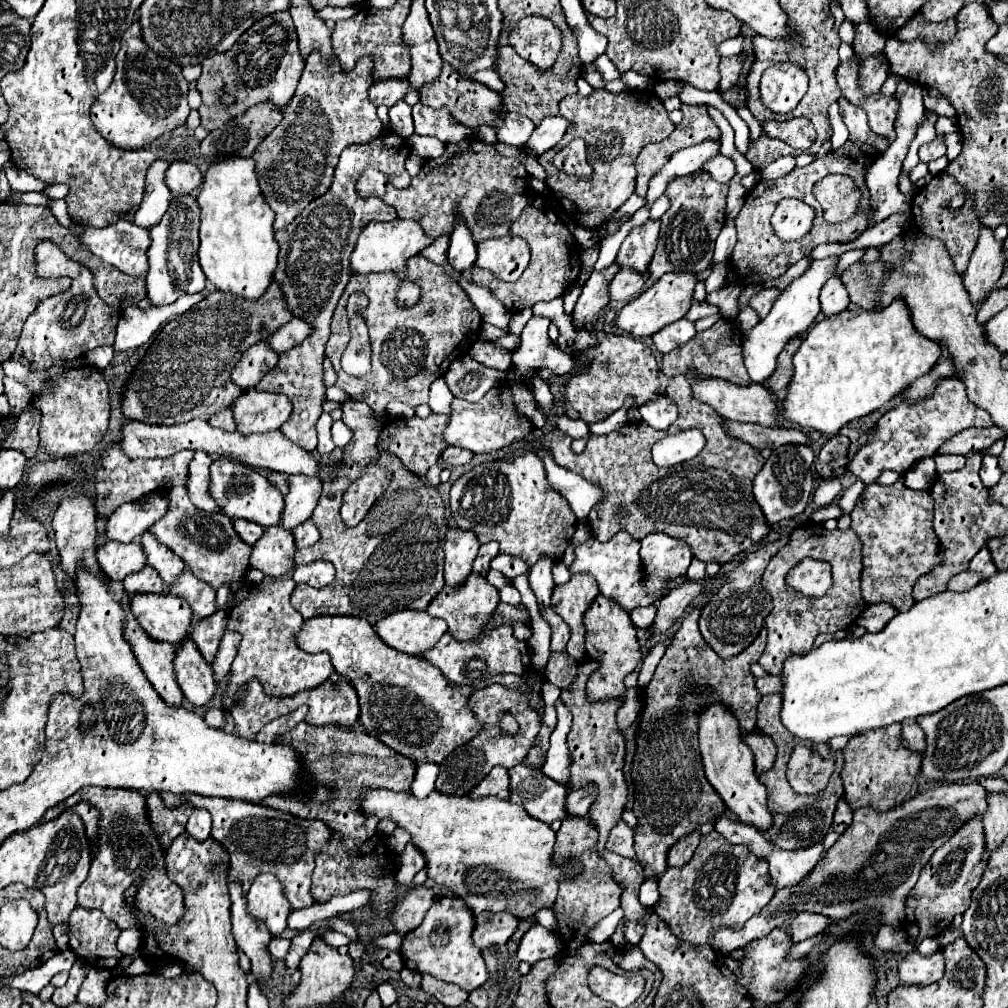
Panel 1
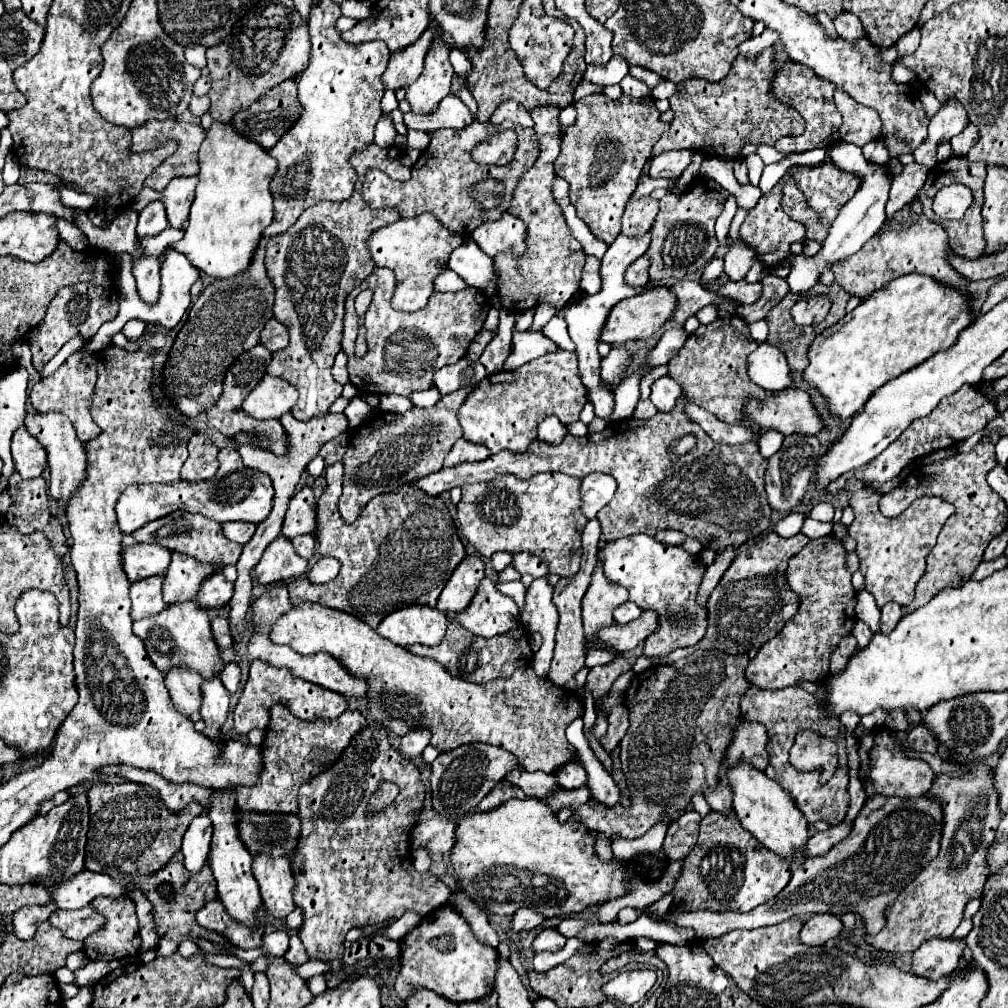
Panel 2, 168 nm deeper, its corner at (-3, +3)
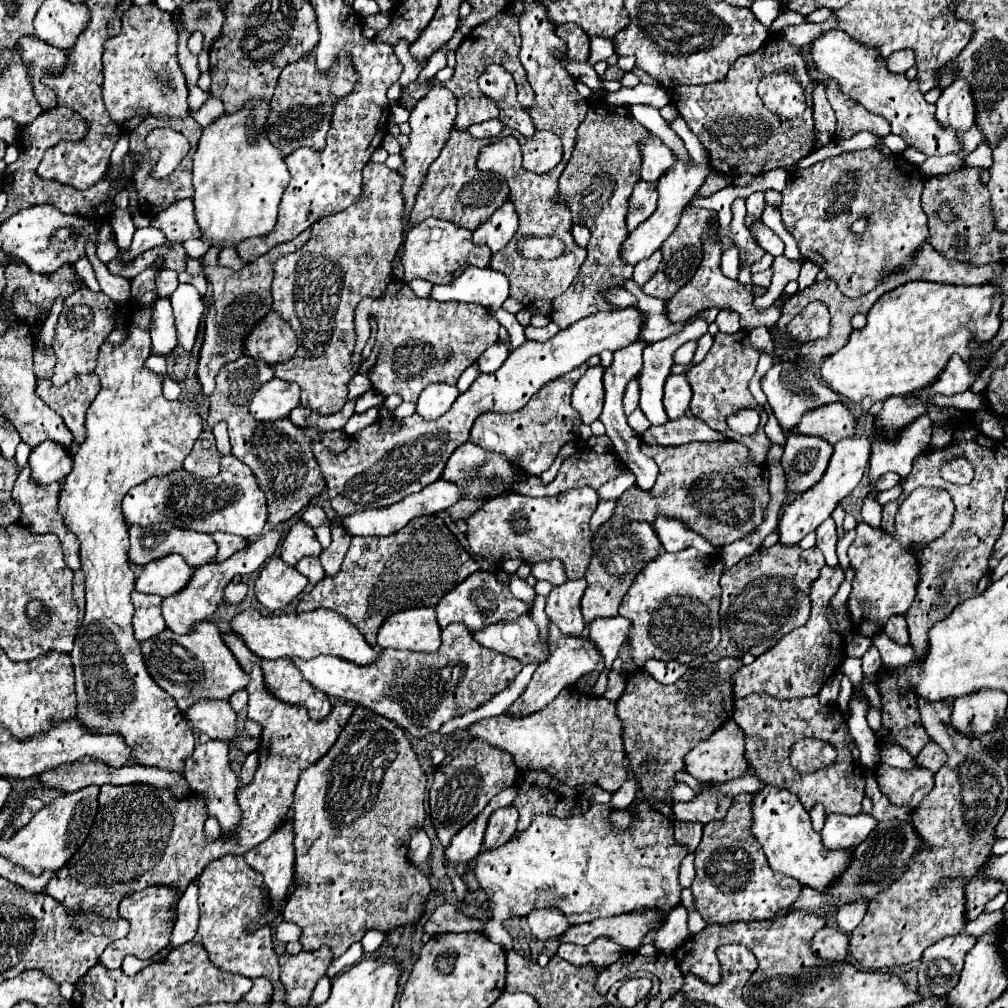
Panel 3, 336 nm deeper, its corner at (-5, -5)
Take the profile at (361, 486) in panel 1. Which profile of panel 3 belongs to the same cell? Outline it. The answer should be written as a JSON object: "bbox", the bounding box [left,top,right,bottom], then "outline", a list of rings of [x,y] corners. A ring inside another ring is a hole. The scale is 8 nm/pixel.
{"bbox":[313,307,645,577],"outline":[[[635,307],[601,311],[597,315],[585,317],[561,329],[553,339],[545,343],[525,341],[519,349],[511,351],[507,361],[495,373],[481,373],[471,383],[471,387],[457,397],[451,409],[439,419],[425,421],[417,413],[401,419],[383,417],[377,423],[355,433],[351,437],[349,449],[341,455],[331,455],[321,443],[315,443],[313,453],[327,481],[329,501],[335,511],[333,529],[337,531],[333,535],[333,543],[319,555],[325,575],[335,577],[339,573],[351,543],[351,537],[345,537],[347,533],[341,527],[343,517],[365,509],[389,507],[401,501],[403,497],[421,491],[425,485],[441,479],[447,457],[453,453],[453,449],[457,449],[457,445],[469,441],[471,425],[481,413],[485,411],[511,413],[521,409],[531,399],[531,395],[537,393],[545,383],[583,365],[589,357],[599,355],[603,351],[617,351],[639,341],[643,321],[645,321],[643,311]]]}

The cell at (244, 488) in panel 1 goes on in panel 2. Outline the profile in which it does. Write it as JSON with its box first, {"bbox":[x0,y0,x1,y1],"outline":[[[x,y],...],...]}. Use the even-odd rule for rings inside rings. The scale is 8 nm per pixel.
{"bbox":[117,447,273,533],"outline":[[[225,447],[219,451],[219,469],[217,473],[201,483],[191,481],[175,481],[175,483],[151,483],[151,485],[131,485],[127,487],[117,505],[117,523],[123,533],[133,533],[135,529],[155,521],[173,511],[189,511],[189,513],[203,513],[217,523],[225,521],[247,521],[247,523],[261,523],[273,507],[273,485],[265,473],[251,477],[251,469],[243,465],[239,453],[233,447]]]}

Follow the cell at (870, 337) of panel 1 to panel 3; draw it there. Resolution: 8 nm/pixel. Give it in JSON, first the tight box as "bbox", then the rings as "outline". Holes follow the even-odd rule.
{"bbox":[821,281,1001,411],"outline":[[[909,281],[893,291],[887,291],[877,299],[877,303],[867,313],[867,325],[863,329],[853,329],[845,347],[829,355],[821,367],[821,377],[839,395],[855,401],[855,405],[869,411],[873,403],[883,401],[889,395],[907,395],[927,387],[945,369],[953,353],[967,357],[969,339],[989,341],[989,337],[999,331],[999,309],[1001,309],[1001,289],[995,285],[979,287],[957,287],[931,281]]]}

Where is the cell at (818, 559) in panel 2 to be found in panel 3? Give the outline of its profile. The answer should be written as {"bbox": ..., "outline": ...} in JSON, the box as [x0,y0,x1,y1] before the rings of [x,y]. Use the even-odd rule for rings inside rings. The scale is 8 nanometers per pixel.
{"bbox":[733,565,845,699],"outline":[[[825,565],[821,569],[809,593],[811,597],[809,621],[803,627],[787,633],[773,649],[765,651],[751,665],[745,665],[735,673],[733,677],[735,699],[747,697],[751,693],[767,693],[775,699],[801,699],[801,697],[813,697],[821,691],[829,675],[837,671],[845,651],[845,639],[841,633],[837,633],[831,627],[831,619],[829,619],[829,611],[831,611],[829,603],[843,581],[845,581],[845,575],[841,565],[835,565],[835,567]]]}

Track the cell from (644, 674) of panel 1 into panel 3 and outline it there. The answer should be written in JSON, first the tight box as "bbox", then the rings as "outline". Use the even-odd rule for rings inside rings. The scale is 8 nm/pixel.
{"bbox":[619,549,723,665],"outline":[[[695,549],[679,553],[661,551],[633,579],[627,599],[623,599],[619,615],[631,619],[629,645],[633,663],[641,665],[649,659],[689,663],[715,649],[719,633],[719,577],[723,565],[717,555],[701,555]]]}

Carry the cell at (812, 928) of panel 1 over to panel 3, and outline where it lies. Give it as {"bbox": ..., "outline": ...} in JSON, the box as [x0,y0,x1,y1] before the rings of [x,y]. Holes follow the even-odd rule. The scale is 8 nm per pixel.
{"bbox":[811,925,849,961],"outline":[[[829,925],[819,929],[811,939],[813,953],[821,959],[833,959],[833,961],[843,961],[847,957],[847,945],[849,945],[847,933]]]}

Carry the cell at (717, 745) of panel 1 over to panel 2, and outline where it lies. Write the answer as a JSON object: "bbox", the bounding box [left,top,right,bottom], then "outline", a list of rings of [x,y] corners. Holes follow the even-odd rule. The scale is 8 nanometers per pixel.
{"bbox":[725,765,811,859],"outline":[[[735,765],[725,771],[725,779],[733,787],[733,809],[743,825],[761,845],[765,845],[775,855],[787,859],[795,851],[803,849],[811,837],[809,823],[795,805],[795,799],[791,793],[785,793],[785,789],[769,779],[763,771],[753,769],[751,765]]]}

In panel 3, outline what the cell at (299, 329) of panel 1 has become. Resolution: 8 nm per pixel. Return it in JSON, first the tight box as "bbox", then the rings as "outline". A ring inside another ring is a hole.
{"bbox":[245,311,297,365],"outline":[[[271,311],[265,321],[247,337],[245,351],[251,357],[265,359],[265,363],[275,365],[287,361],[297,351],[297,339],[293,329],[279,317],[279,313]]]}

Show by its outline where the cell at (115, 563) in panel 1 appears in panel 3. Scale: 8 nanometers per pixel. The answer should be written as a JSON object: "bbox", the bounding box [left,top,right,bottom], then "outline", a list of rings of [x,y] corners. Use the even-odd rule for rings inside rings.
{"bbox":[135,557,193,597],"outline":[[[161,557],[157,561],[151,561],[149,565],[143,565],[143,571],[135,581],[135,591],[169,597],[183,589],[191,575],[193,567],[185,565],[183,557]]]}

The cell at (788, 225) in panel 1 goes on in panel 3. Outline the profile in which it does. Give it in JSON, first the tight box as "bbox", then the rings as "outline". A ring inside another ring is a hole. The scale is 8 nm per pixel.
{"bbox":[779,149,929,299],"outline":[[[863,149],[841,153],[807,169],[793,171],[787,177],[787,187],[781,193],[783,199],[779,211],[785,229],[797,239],[801,255],[805,259],[817,261],[819,267],[825,269],[827,275],[837,283],[841,293],[853,299],[879,287],[887,275],[905,271],[905,267],[913,265],[917,251],[929,241],[927,215],[921,205],[921,191],[923,177],[919,173],[919,167],[901,159],[899,155],[891,155],[887,159],[877,149]],[[861,215],[869,217],[869,233],[865,233],[865,237],[853,237],[849,225]]]}

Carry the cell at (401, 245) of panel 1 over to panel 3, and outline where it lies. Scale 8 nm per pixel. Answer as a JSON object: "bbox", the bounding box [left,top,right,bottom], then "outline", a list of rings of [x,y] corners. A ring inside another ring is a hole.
{"bbox":[397,219,491,285],"outline":[[[425,219],[423,223],[413,225],[407,231],[401,253],[397,255],[397,261],[403,267],[403,281],[405,283],[409,283],[413,279],[427,279],[427,281],[439,283],[439,285],[449,285],[469,265],[487,267],[489,259],[491,259],[489,249],[473,245],[471,231],[461,229],[461,227],[457,227],[449,221],[441,221],[441,219]]]}

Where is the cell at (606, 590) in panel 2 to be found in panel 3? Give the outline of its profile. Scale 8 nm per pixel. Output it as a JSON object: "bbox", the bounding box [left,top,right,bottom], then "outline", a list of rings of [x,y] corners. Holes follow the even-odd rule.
{"bbox":[581,517,659,625],"outline":[[[611,517],[605,525],[601,525],[597,535],[593,537],[593,559],[585,573],[587,589],[581,601],[585,623],[589,625],[591,621],[601,617],[617,617],[621,599],[633,583],[639,567],[645,565],[645,561],[657,557],[657,553],[659,537],[655,535],[651,525],[645,525],[641,521],[621,521],[621,517]]]}

